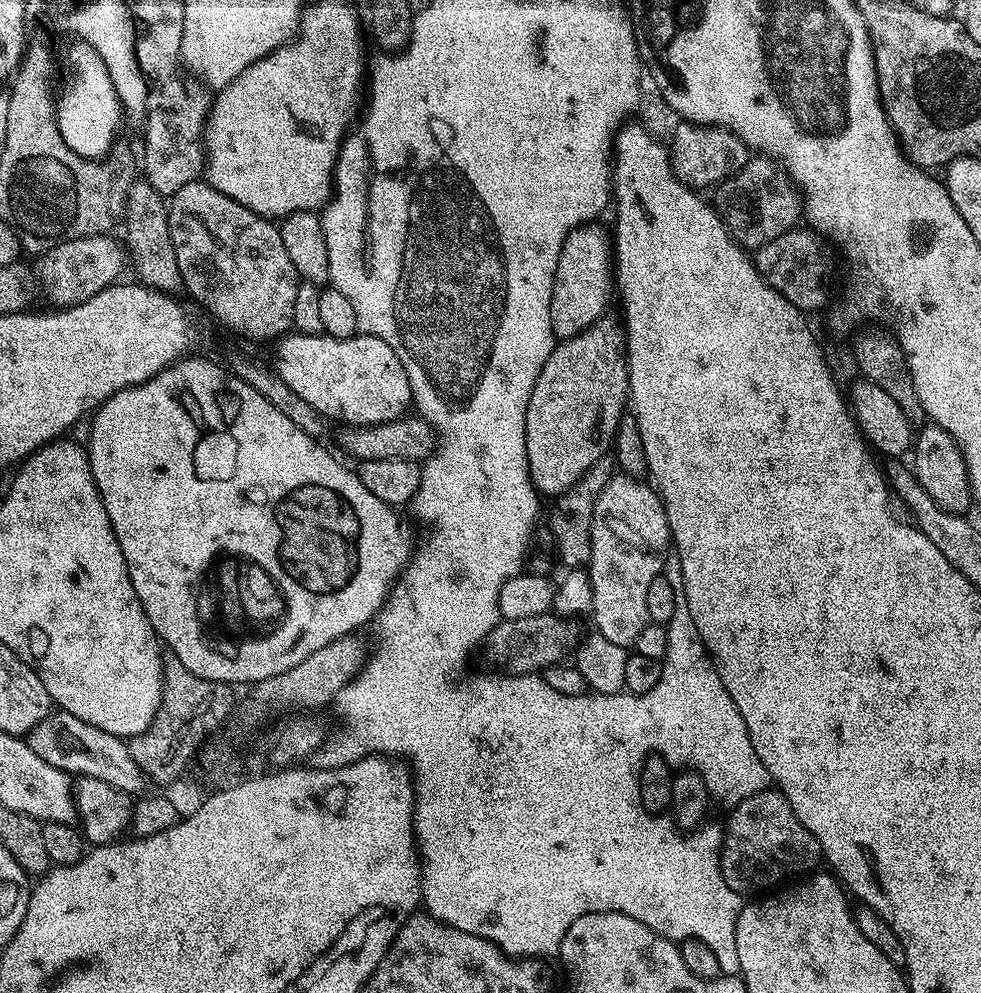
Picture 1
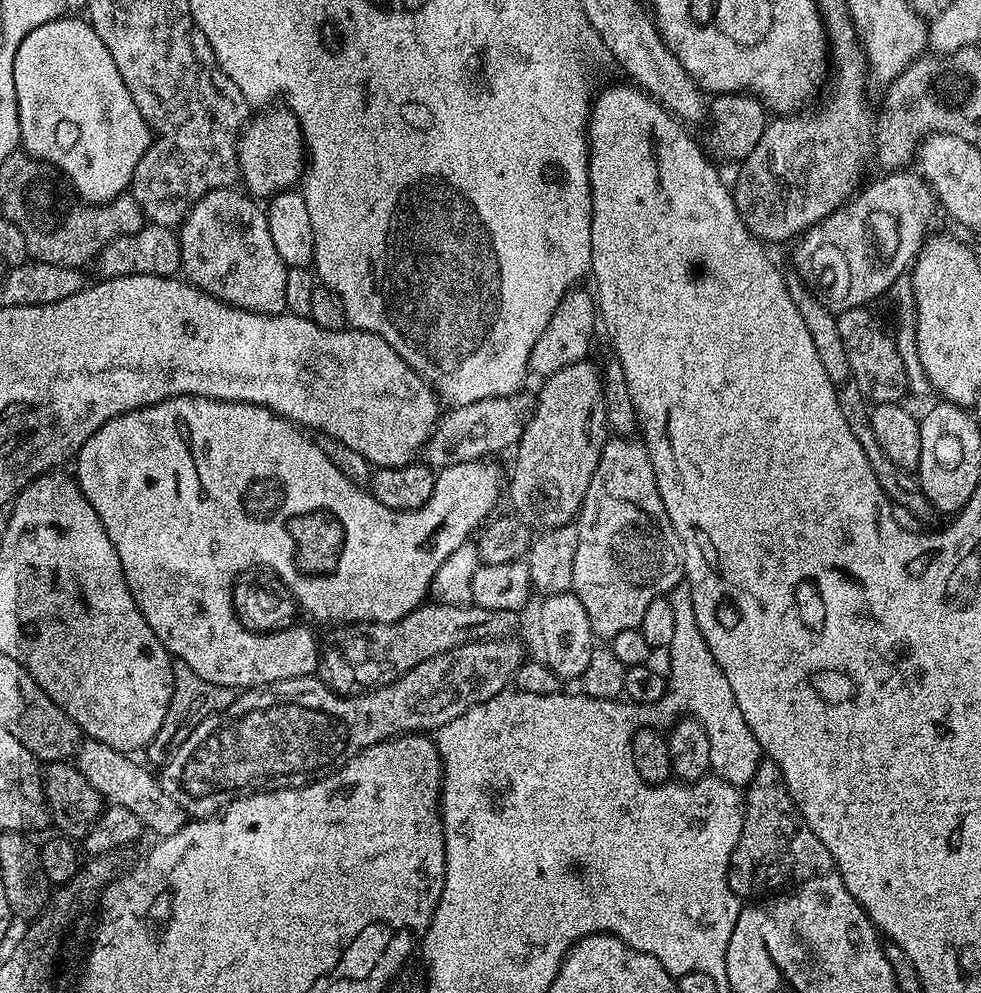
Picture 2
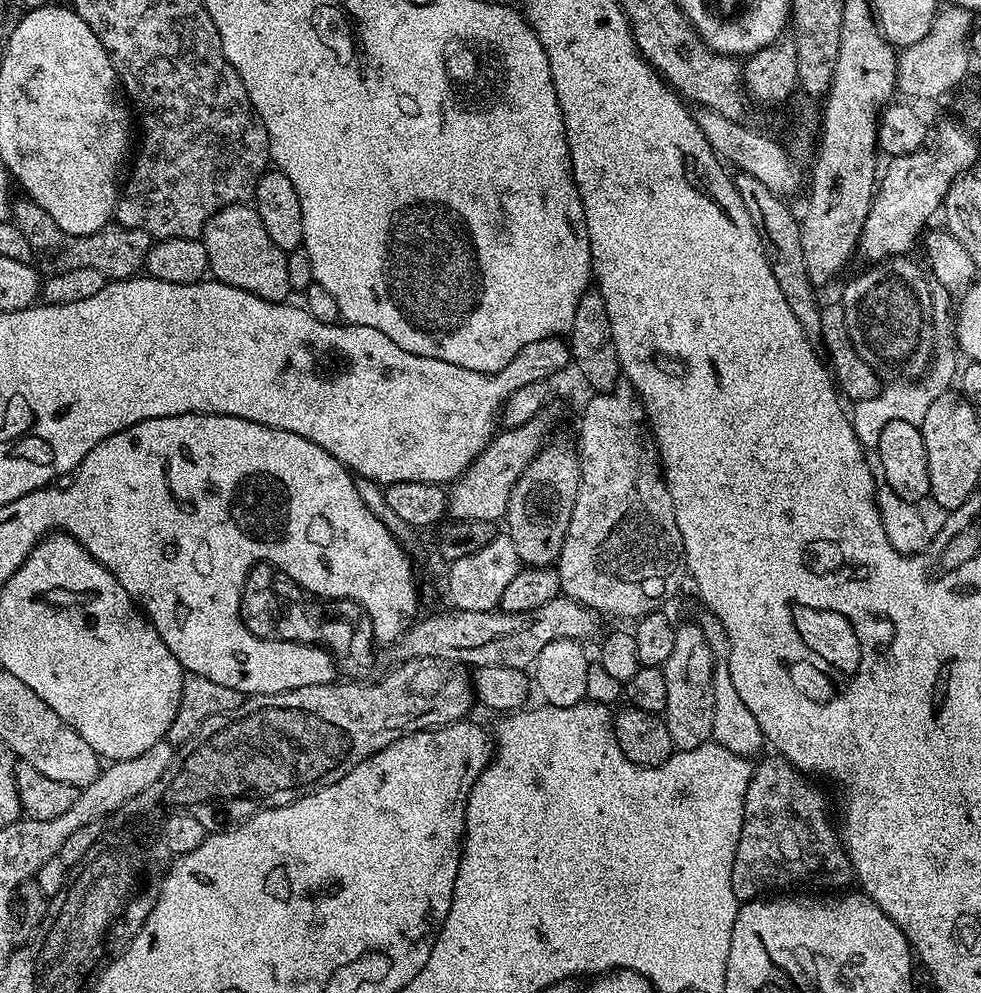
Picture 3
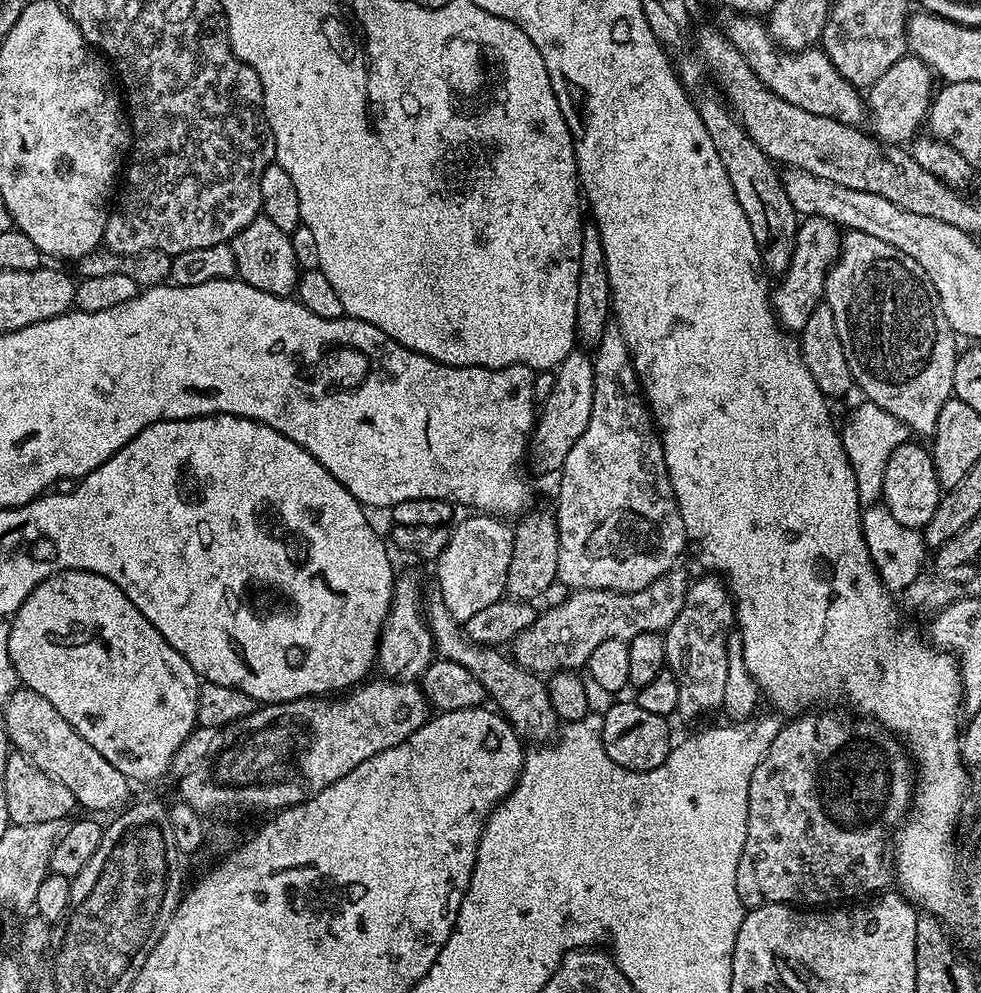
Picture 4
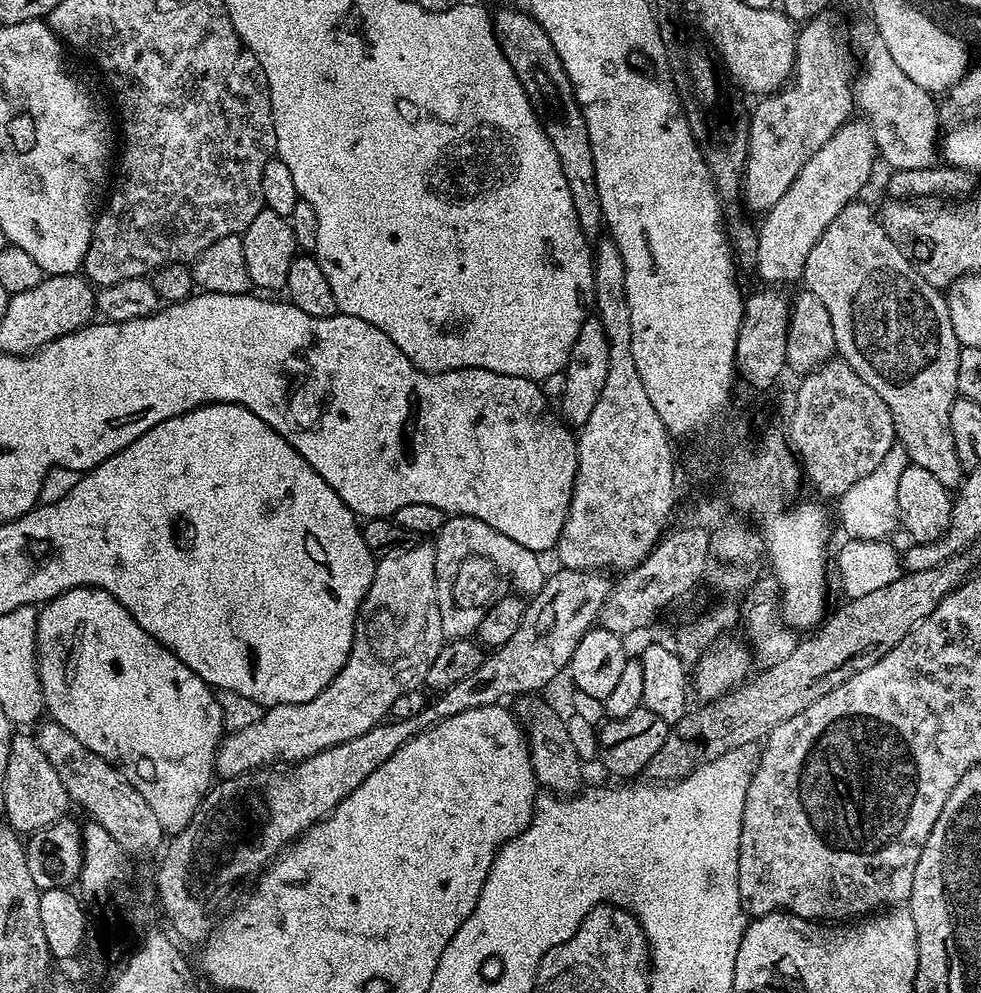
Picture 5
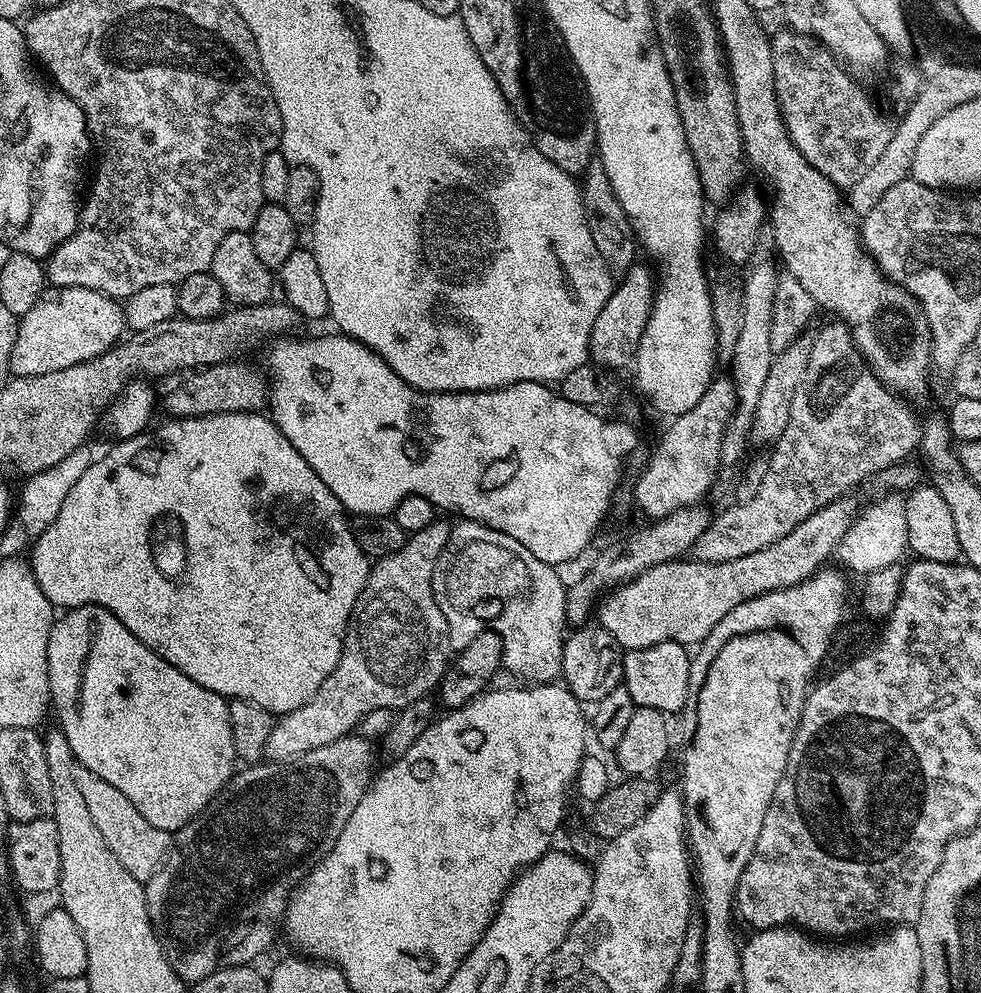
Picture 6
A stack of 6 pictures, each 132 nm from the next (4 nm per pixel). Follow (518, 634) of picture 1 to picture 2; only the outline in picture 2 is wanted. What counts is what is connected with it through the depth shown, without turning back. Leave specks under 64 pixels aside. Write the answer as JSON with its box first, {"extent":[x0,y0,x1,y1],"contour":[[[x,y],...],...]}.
{"extent":[159,636,525,817],"contour":[[[501,636],[494,640],[472,640],[454,650],[438,654],[434,658],[414,666],[414,670],[410,670],[404,676],[399,676],[392,684],[384,684],[381,688],[374,688],[371,692],[362,692],[358,696],[341,696],[315,675],[286,678],[273,684],[263,684],[260,688],[249,688],[241,691],[237,695],[236,701],[225,712],[207,716],[194,730],[194,734],[190,734],[190,738],[186,738],[186,742],[182,742],[182,746],[178,746],[176,753],[159,769],[160,785],[162,790],[166,790],[166,794],[170,794],[170,798],[174,798],[174,802],[178,802],[178,806],[183,808],[185,812],[205,817],[217,815],[232,801],[239,800],[241,796],[248,796],[252,792],[273,792],[283,788],[301,788],[307,784],[313,784],[316,780],[334,774],[339,768],[346,766],[346,762],[350,762],[350,758],[354,758],[359,752],[374,746],[378,742],[405,734],[428,734],[435,729],[446,726],[446,722],[454,722],[454,718],[458,718],[458,714],[466,714],[468,708],[478,706],[482,702],[494,698],[494,694],[505,691],[515,681],[516,672],[524,665],[525,659],[524,648],[516,641],[516,638]]]}

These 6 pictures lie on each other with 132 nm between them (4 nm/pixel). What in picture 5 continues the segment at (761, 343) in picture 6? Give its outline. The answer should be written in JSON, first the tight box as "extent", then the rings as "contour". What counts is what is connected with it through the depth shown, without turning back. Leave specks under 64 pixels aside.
{"extent":[754,119,878,286],"contour":[[[849,119],[848,123],[841,126],[832,135],[830,142],[826,142],[826,146],[822,146],[822,150],[813,154],[810,162],[806,162],[806,166],[802,166],[802,170],[798,170],[798,178],[794,178],[794,182],[790,182],[790,188],[786,190],[786,194],[782,194],[782,198],[778,198],[778,202],[774,202],[774,206],[763,217],[764,225],[761,223],[758,228],[760,237],[758,238],[754,272],[757,272],[768,283],[765,285],[784,286],[780,284],[788,284],[791,280],[799,281],[803,277],[806,258],[810,254],[810,250],[814,250],[818,238],[822,238],[826,226],[830,226],[830,222],[834,222],[834,218],[838,218],[840,211],[859,197],[856,195],[863,190],[864,183],[871,178],[872,167],[878,164],[874,134],[866,119],[856,119]]]}

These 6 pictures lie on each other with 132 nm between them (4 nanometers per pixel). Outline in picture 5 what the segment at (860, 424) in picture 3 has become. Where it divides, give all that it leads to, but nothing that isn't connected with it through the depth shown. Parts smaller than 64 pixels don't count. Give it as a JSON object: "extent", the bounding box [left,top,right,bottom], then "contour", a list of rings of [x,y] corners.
{"extent":[839,443,909,541],"contour":[[[900,443],[893,444],[891,450],[866,474],[866,478],[858,478],[850,490],[846,490],[839,498],[840,524],[844,527],[844,536],[854,540],[887,541],[892,531],[898,528],[898,478],[902,470],[909,466],[906,450]]]}

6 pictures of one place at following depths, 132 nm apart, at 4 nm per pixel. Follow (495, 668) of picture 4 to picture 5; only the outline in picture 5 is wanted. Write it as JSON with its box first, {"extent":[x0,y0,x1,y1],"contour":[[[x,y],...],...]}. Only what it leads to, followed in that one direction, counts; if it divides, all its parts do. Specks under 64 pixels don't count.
{"extent":[514,695,584,796],"contour":[[[521,695],[515,699],[514,714],[524,725],[529,752],[531,754],[531,768],[534,770],[537,783],[547,791],[560,796],[577,795],[584,786],[582,782],[582,767],[580,755],[570,739],[565,719],[554,712],[553,708],[542,699],[541,695]]]}

